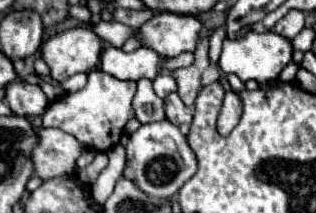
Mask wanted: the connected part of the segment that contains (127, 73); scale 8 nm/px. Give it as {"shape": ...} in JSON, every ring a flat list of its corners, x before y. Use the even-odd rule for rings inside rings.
{"shape":[[108,46,102,52,100,68,102,68,102,72,106,72,118,80,138,82,140,78,154,80,158,74,158,62,160,62,160,56,148,48,138,48,136,52,126,54,120,48]]}

